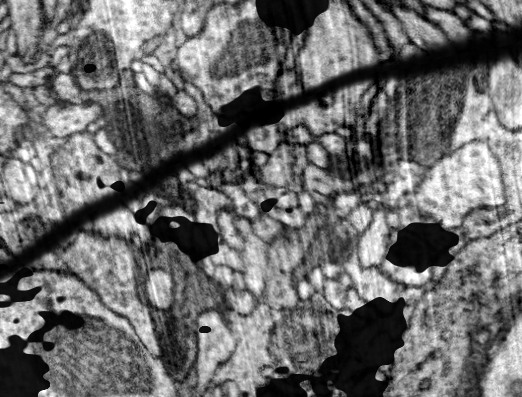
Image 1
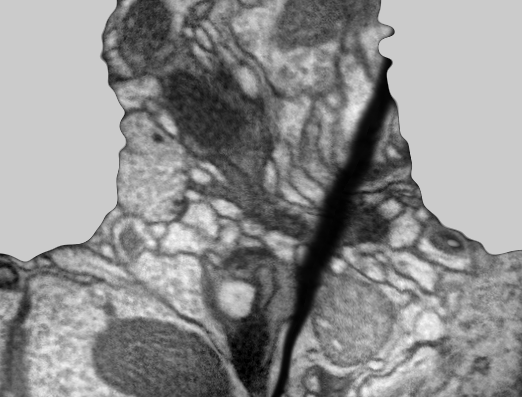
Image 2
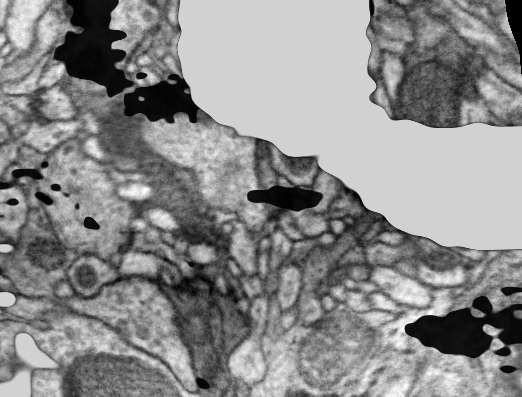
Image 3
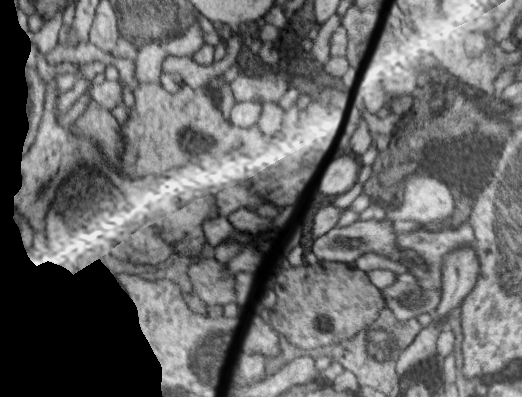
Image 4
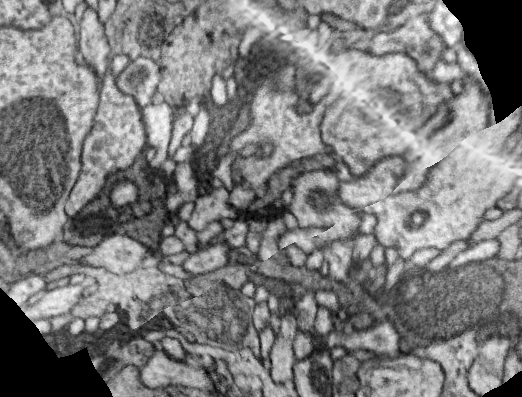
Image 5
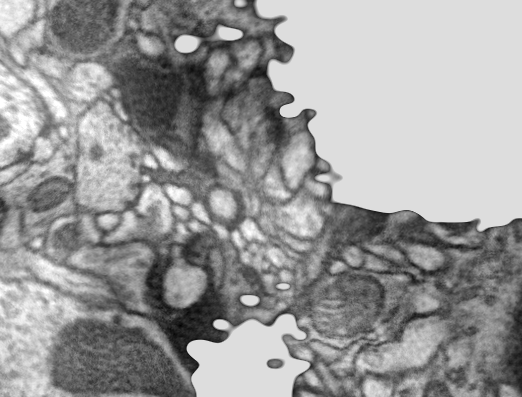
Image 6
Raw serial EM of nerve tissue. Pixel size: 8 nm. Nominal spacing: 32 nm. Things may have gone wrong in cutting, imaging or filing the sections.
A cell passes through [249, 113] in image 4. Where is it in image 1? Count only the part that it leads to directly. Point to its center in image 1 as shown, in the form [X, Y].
[319, 156]

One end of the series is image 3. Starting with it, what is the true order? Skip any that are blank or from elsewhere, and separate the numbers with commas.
3, 5, 1, 2, 6, 4

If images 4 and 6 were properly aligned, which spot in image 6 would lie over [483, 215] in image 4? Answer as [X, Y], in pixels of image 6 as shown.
[151, 331]

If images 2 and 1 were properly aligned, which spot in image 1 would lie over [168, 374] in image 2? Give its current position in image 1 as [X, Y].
[95, 372]

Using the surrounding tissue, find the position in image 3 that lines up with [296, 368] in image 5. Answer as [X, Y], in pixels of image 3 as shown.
[424, 280]

